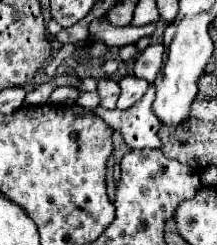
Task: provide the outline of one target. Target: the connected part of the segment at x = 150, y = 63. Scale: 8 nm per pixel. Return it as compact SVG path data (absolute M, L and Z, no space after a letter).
M148 45L148 47L136 57L134 75L146 79L148 83L152 83L154 77L160 73L162 55L164 55L164 47L162 47L162 45Z

